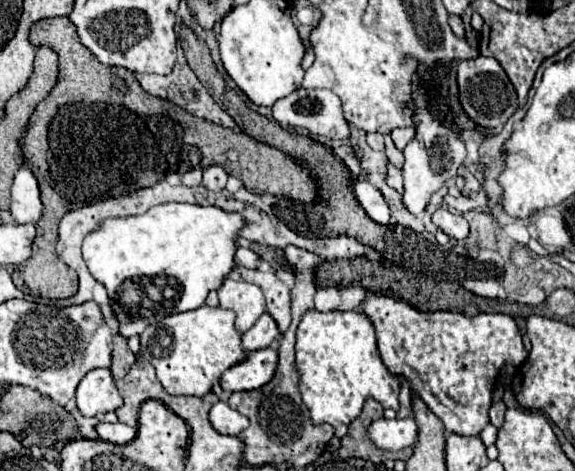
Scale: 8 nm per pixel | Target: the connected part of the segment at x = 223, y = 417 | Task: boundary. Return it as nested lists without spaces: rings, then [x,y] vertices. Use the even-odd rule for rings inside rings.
[[[218,401],[210,409],[210,423],[222,435],[240,435],[248,427],[248,419],[224,401]]]

